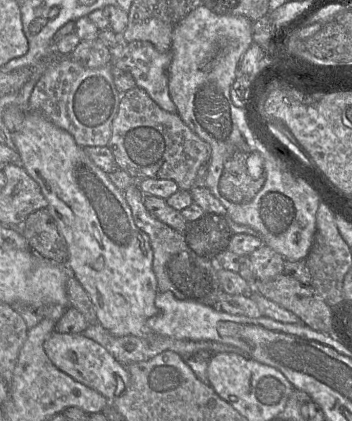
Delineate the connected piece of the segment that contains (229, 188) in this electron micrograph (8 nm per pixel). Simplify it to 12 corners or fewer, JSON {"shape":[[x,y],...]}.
{"shape":[[236,150],[219,180],[221,195],[250,202],[265,182],[262,158]]}

